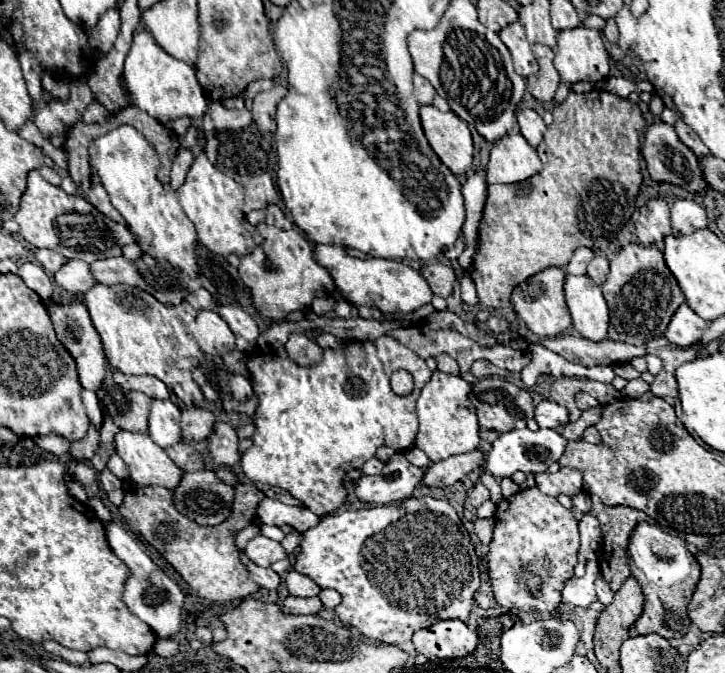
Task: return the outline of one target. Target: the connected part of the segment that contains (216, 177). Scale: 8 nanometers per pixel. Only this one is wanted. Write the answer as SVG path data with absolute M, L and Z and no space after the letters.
M203 151L195 157L185 183L177 189L177 197L179 197L179 203L185 211L185 215L193 221L193 225L197 229L199 243L205 245L211 253L223 255L223 257L229 253L235 253L235 255L243 257L253 251L255 241L253 241L251 233L245 229L245 215L241 211L243 187L237 181L233 181L231 177L223 175L217 167L213 167Z

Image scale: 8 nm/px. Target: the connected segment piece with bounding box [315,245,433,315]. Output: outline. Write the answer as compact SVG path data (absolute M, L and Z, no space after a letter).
M317 245L315 259L319 261L319 265L323 265L331 273L335 285L341 289L343 297L349 303L371 305L391 315L407 315L417 311L421 305L431 303L433 293L425 283L423 275L403 263L389 261L389 259L373 259L373 257L357 259L347 255L345 247L341 245Z

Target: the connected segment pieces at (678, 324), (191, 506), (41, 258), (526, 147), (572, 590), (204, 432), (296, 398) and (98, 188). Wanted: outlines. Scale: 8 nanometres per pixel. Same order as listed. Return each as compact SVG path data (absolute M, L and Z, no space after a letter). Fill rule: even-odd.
M683 303L675 311L675 315L665 331L665 337L679 347L689 347L691 343L695 343L701 337L705 327L707 327L707 321L703 321L695 311L689 309L687 303Z
M201 469L193 473L185 473L183 481L173 489L173 505L179 513L193 519L199 525L219 525L223 523L231 513L231 501L233 501L233 487L225 485L215 477L213 471Z
M37 249L35 251L35 261L45 269L45 273L51 277L67 259L51 249Z
M521 133L501 137L487 165L487 183L519 183L541 171L537 149L531 147Z
M587 573L585 577L573 577L565 583L563 589L563 603L577 605L577 607L589 607L597 599L595 595L595 575Z
M201 407L185 409L181 415L181 431L185 441L203 441L211 435L215 415Z
M389 335L379 337L379 345L375 339L365 343L343 343L341 349L326 349L323 361L311 367L301 367L295 365L291 359L259 351L249 355L247 371L251 375L253 391L259 397L259 405L253 415L253 445L241 455L243 473L251 481L267 483L271 487L287 491L319 517L343 505L347 495L343 489L343 475L353 469L361 469L363 463L375 455L377 447L387 445L395 451L405 451L415 443L419 427L415 415L415 401L423 385L431 379L431 371L425 361ZM397 369L407 369L415 379L415 389L407 397L395 395L389 387L389 377Z
M101 183L93 184L87 195L87 201L93 203L101 213L105 213L109 219L123 223L123 217L119 215L117 209L113 209L113 205L109 203L109 196Z

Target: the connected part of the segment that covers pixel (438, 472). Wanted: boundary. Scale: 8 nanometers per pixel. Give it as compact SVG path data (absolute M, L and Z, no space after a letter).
M479 451L453 455L449 459L443 459L439 463L433 463L425 469L423 483L425 487L449 487L463 477L467 477L473 469L477 469L483 461L483 455Z

